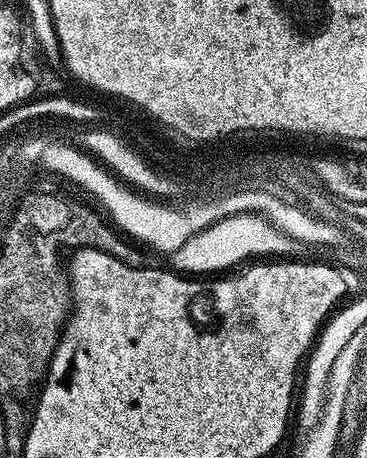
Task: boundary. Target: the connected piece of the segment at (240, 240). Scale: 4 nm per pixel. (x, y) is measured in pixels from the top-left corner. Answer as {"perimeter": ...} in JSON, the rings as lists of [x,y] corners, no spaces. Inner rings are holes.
{"perimeter":[[[238,219],[233,223],[222,220],[212,222],[204,230],[193,234],[187,241],[180,243],[171,255],[172,268],[184,275],[204,275],[211,271],[221,273],[249,257],[303,257],[308,252],[303,247],[285,247],[285,239],[277,235],[277,231],[269,231],[265,223],[258,219]],[[173,256],[173,259],[172,259]]]}

